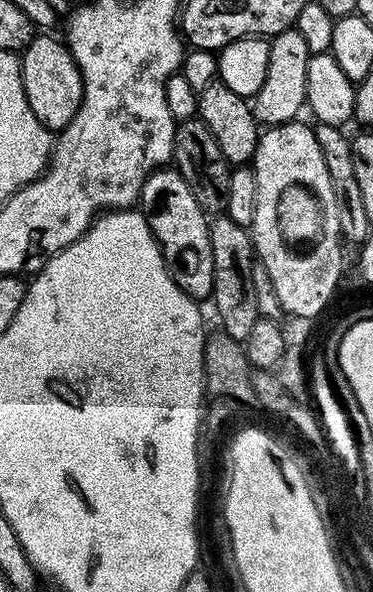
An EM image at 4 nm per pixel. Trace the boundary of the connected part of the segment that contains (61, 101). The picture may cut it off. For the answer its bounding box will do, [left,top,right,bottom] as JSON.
[19,34,83,130]

